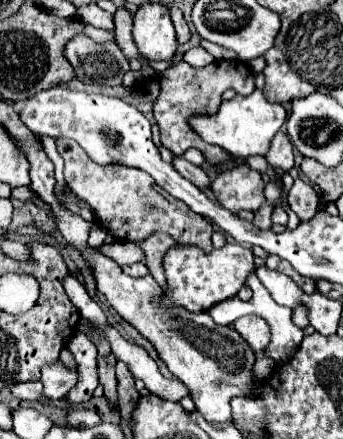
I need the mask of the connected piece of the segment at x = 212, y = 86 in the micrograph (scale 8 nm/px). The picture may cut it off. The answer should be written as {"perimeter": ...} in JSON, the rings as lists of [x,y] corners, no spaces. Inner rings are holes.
{"perimeter":[[[216,60],[204,68],[192,68],[188,64],[174,64],[172,68],[168,68],[166,72],[162,72],[160,76],[160,96],[154,102],[154,118],[156,124],[160,126],[160,136],[162,136],[162,144],[164,148],[168,148],[172,154],[184,154],[188,148],[198,148],[202,150],[202,154],[206,156],[208,162],[212,164],[220,164],[222,160],[226,160],[226,152],[204,144],[204,140],[200,140],[200,136],[196,136],[196,132],[190,128],[188,118],[194,114],[212,114],[218,110],[222,94],[228,88],[234,88],[240,96],[248,96],[254,92],[254,74],[250,70],[250,66],[246,62],[240,60]]]}

